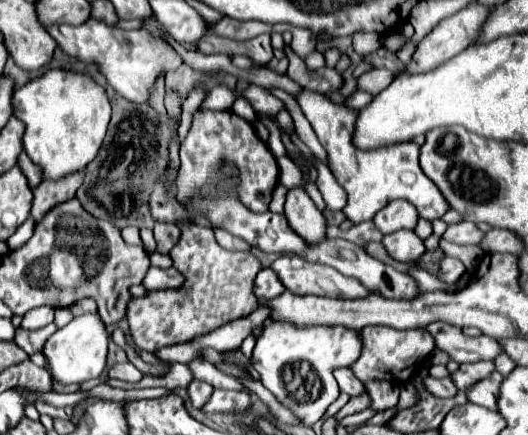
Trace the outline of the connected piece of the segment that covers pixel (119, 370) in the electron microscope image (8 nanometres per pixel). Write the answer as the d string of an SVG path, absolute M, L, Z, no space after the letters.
M120 363L120 365L114 365L114 367L108 371L108 377L110 377L110 379L128 381L128 383L138 383L138 381L142 379L142 373L140 373L132 363Z

